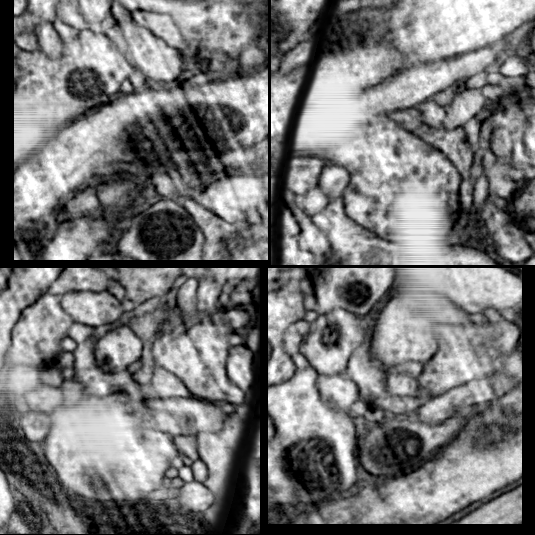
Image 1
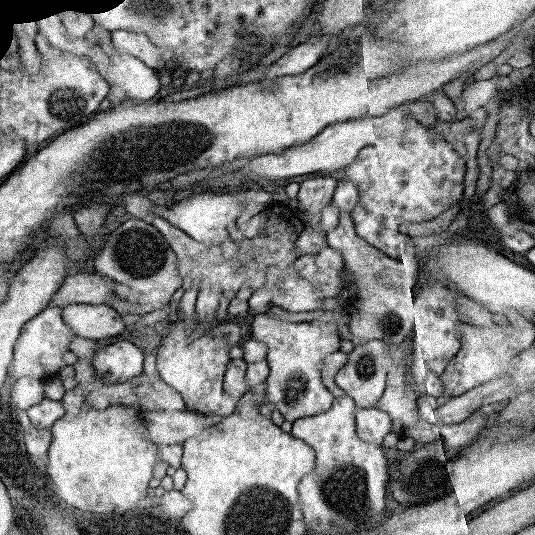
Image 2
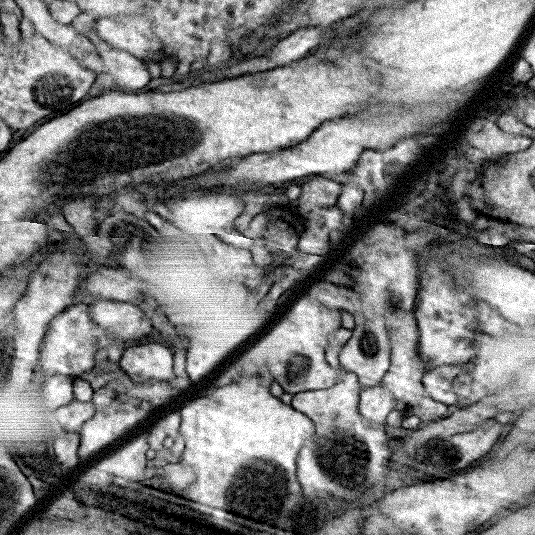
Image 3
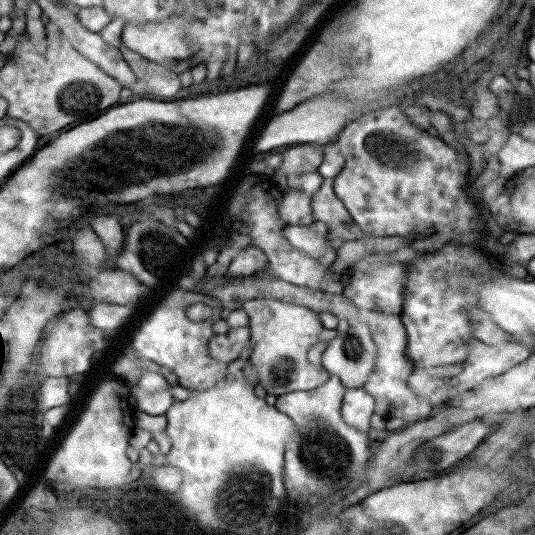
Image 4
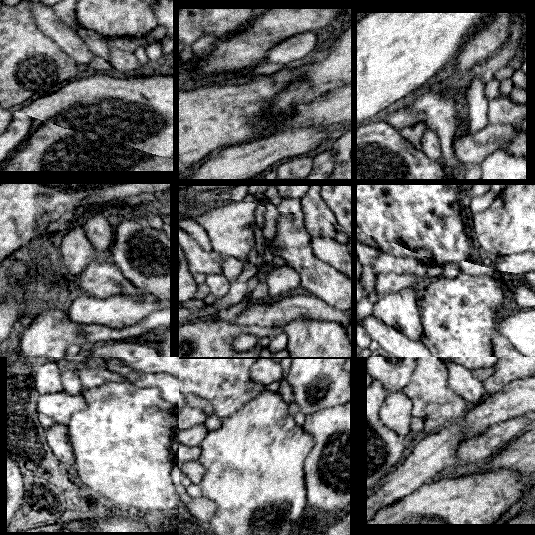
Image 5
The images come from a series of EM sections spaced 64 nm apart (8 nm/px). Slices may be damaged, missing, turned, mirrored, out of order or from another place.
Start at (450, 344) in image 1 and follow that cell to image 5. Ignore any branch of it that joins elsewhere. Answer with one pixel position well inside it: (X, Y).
(515, 366)

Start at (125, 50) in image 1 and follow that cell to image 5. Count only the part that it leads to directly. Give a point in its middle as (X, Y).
(121, 60)

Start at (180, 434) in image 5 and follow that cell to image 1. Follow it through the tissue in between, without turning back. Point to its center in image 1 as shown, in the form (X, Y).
(175, 416)

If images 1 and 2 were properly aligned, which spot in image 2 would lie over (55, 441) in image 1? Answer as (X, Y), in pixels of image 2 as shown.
(55, 455)

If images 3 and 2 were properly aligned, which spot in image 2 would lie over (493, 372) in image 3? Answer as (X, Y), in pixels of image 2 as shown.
(481, 363)

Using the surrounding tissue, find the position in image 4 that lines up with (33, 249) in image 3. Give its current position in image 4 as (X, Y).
(25, 252)

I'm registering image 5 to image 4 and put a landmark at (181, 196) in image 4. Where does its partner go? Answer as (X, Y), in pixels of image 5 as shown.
(163, 195)

